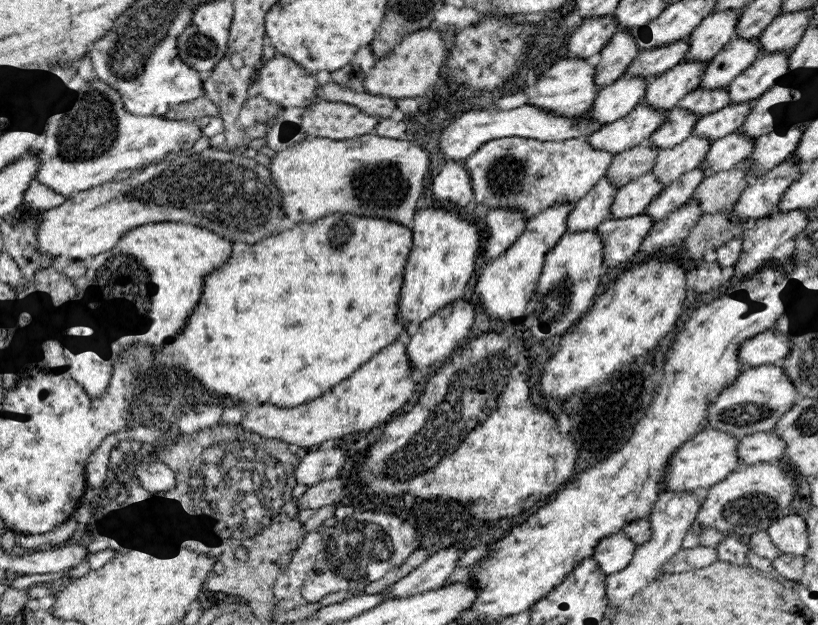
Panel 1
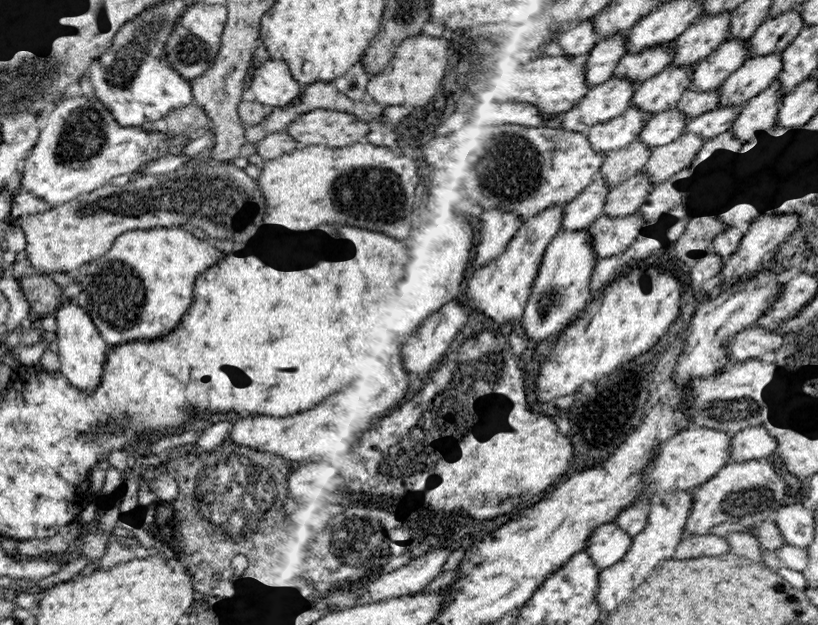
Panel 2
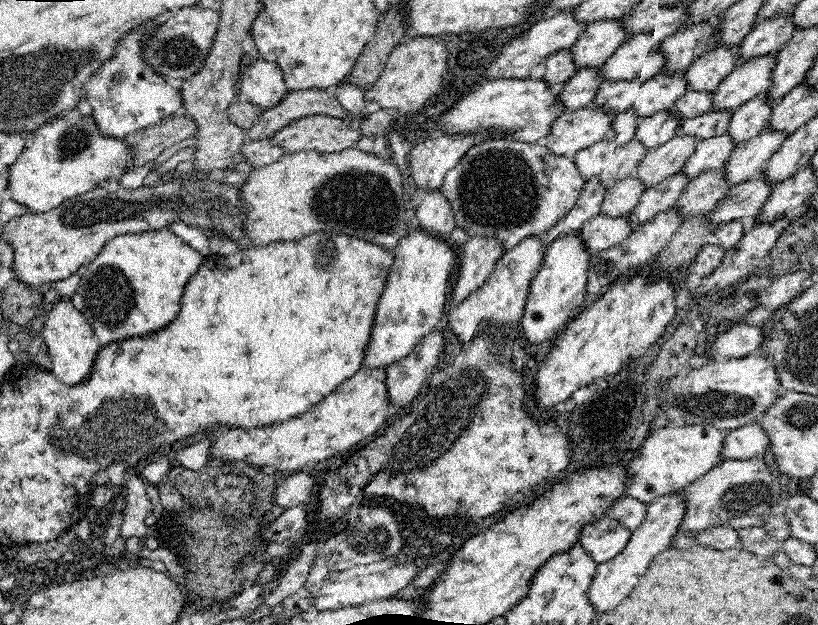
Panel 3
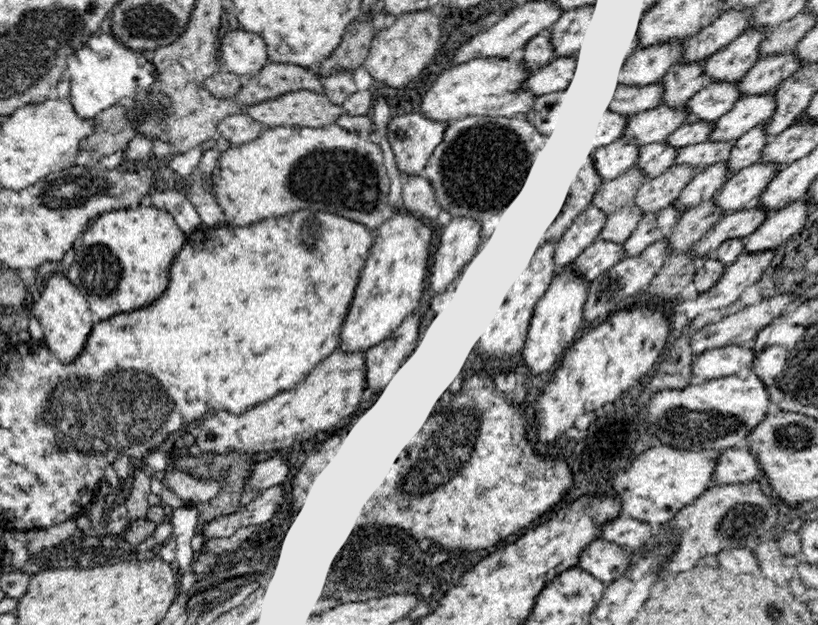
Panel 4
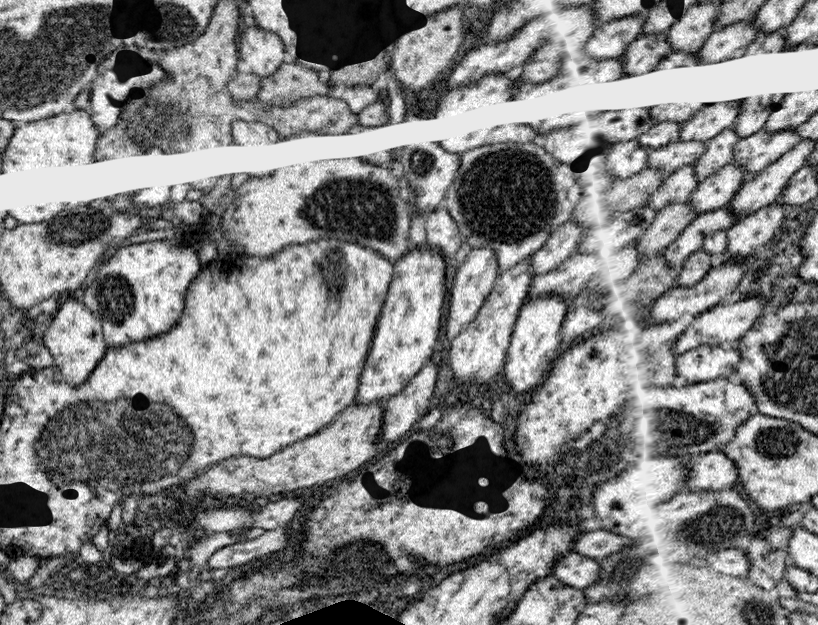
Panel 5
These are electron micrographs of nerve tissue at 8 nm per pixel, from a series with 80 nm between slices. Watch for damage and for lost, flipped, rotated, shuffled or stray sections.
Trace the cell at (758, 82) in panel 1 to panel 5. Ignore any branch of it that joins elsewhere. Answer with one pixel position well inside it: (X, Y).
(720, 116)

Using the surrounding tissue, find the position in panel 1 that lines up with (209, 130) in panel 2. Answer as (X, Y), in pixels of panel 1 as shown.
(212, 123)

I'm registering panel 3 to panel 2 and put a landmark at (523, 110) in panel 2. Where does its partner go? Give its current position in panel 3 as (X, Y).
(514, 131)

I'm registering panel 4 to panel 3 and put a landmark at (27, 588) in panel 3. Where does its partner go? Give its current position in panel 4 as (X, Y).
(31, 573)

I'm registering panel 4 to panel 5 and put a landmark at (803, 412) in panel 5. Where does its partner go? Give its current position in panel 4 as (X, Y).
(811, 408)

